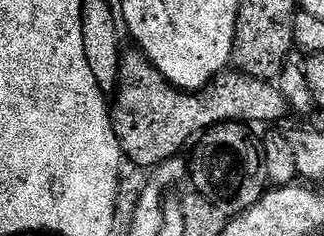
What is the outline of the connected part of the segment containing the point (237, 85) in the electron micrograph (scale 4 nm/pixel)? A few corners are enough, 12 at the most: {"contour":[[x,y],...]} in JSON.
{"contour":[[126,52],[111,116],[152,171],[227,121],[281,121],[276,84],[240,71],[187,93]]}

